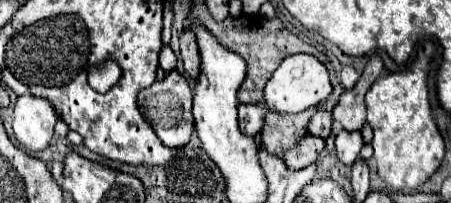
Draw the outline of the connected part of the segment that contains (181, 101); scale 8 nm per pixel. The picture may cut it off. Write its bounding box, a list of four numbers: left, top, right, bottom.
[138,70,194,146]

